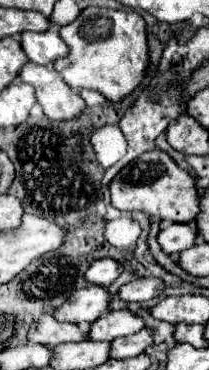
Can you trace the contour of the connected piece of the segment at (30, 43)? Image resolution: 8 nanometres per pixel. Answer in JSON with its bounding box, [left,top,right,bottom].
[21,32,69,64]

